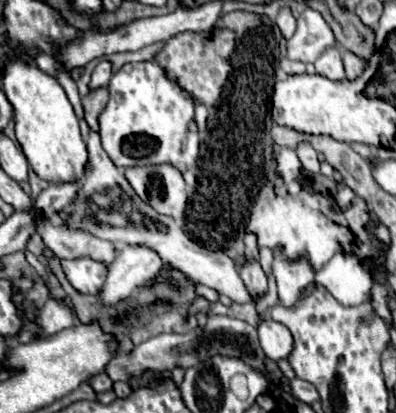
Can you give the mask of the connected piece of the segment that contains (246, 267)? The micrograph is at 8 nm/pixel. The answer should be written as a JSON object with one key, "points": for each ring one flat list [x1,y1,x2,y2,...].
{"points":[[244,263,240,269,240,277,250,293,250,297,254,299,254,303,266,295,268,291,268,279,260,267,260,263]]}

